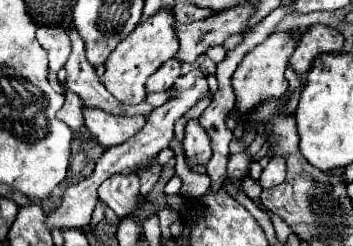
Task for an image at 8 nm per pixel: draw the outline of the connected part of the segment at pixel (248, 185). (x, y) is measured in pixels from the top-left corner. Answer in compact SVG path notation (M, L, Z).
M246 176L246 178L242 180L242 190L244 190L250 198L254 198L254 200L258 200L258 198L260 198L260 192L262 192L260 184L258 184L252 176Z

